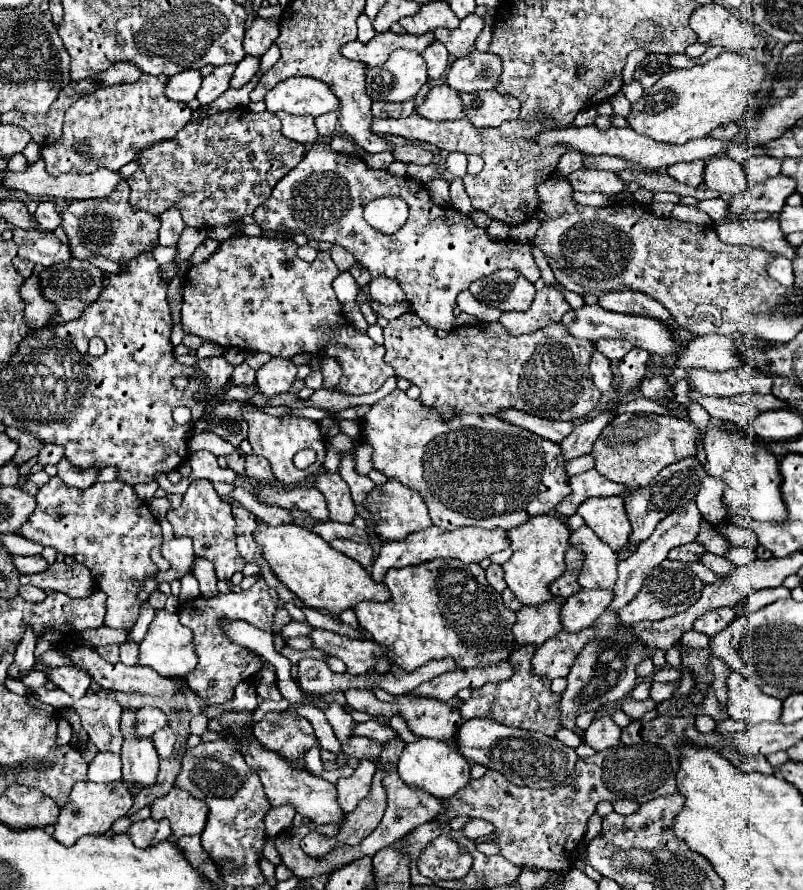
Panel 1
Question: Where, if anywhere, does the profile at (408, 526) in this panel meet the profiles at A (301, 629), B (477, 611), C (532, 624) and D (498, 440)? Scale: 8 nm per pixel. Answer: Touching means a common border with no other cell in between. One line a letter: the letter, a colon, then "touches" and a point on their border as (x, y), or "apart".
A: apart
B: apart
C: apart
D: touches (417, 492)

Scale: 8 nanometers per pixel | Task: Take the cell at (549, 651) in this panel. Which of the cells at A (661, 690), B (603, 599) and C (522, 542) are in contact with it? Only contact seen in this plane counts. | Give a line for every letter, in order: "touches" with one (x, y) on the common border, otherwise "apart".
A: apart
B: touches (577, 631)
C: apart

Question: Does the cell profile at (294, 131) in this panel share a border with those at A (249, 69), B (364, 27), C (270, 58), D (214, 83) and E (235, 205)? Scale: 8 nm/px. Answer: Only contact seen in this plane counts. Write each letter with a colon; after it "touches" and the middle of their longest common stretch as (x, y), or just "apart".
A: apart
B: apart
C: apart
D: apart
E: touches (284, 134)

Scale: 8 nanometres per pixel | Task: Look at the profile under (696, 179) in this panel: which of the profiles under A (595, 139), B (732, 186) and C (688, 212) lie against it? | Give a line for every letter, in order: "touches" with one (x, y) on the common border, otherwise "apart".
A: touches (685, 161)
B: touches (704, 174)
C: apart

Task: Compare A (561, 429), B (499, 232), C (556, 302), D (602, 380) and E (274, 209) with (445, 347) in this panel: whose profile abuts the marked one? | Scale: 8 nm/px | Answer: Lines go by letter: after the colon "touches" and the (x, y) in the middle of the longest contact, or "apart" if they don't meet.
A: touches (533, 414)
B: apart
C: touches (525, 333)
D: touches (590, 374)
E: touches (423, 321)

